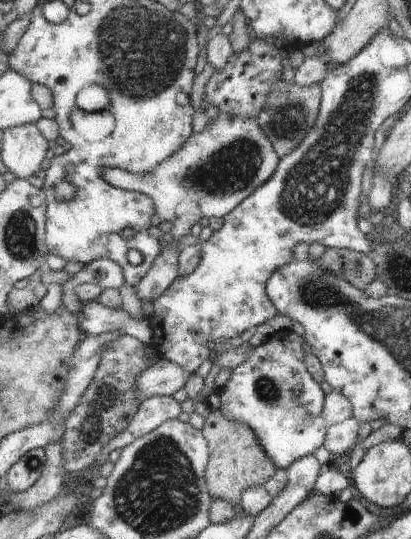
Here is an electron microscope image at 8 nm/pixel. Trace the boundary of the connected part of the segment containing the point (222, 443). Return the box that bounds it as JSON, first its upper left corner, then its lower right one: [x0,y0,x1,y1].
[203,410,278,506]

